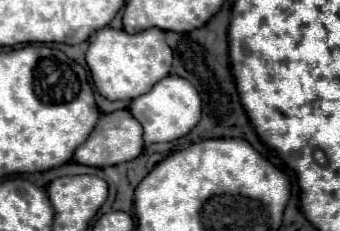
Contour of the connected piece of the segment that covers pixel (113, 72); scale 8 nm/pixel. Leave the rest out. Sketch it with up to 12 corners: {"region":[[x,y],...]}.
{"region":[[110,26],[86,64],[108,100],[134,100],[170,74],[164,32]]}

